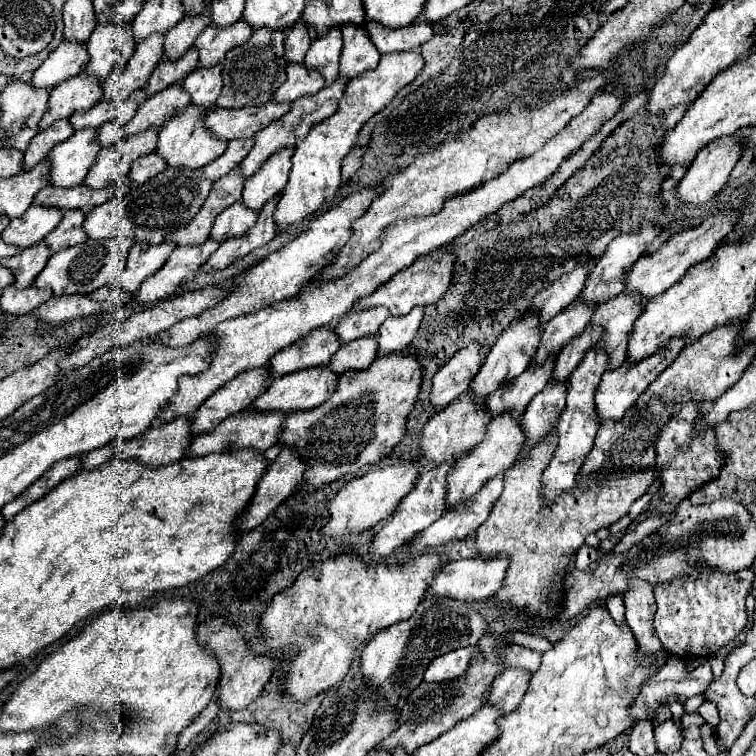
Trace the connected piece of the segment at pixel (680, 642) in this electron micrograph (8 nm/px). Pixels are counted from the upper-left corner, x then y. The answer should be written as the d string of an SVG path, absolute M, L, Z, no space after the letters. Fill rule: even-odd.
M744 569L734 575L704 571L698 579L676 579L654 587L658 611L654 615L656 635L662 645L680 659L712 657L718 649L734 641L746 625L746 595L752 589L754 571Z

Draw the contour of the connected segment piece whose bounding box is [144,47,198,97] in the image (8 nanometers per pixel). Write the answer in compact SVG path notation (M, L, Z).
M194 47L188 49L188 53L178 61L168 61L168 63L160 61L156 71L144 85L144 93L150 97L172 85L182 83L188 77L188 73L192 73L196 67L198 67L198 51Z

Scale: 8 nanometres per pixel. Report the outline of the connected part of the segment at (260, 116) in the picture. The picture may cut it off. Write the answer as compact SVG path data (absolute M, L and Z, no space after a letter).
M266 103L264 107L242 107L242 109L214 109L204 117L204 125L216 139L246 139L254 137L256 131L268 127L268 123L280 119L290 111L288 103Z

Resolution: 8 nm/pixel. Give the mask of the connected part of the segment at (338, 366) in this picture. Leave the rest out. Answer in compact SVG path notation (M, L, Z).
M376 335L356 339L352 343L340 345L336 355L330 359L330 369L334 373L344 373L344 371L360 371L368 369L370 363L376 359Z

